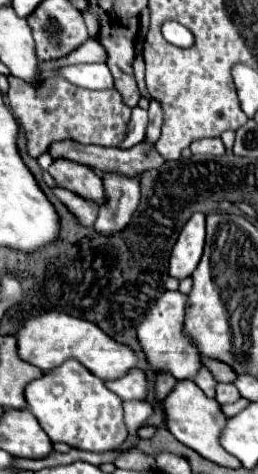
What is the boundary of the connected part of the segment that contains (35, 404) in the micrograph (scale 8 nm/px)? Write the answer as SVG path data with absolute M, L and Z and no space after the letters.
M65 360L61 366L29 382L23 396L27 400L27 408L51 442L65 442L87 452L109 452L119 450L127 440L127 428L121 412L123 400L113 396L113 392L107 392L103 380L87 372L87 368L77 360Z

